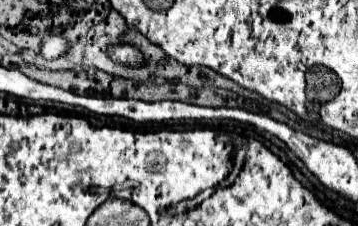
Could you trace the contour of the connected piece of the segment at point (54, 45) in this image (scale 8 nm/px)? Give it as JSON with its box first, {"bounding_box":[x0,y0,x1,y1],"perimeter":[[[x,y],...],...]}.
{"bounding_box":[41,35,67,59],"perimeter":[[[51,35],[49,39],[43,41],[41,45],[41,53],[45,59],[55,59],[59,55],[63,55],[67,51],[67,43],[63,41],[61,35]]]}

